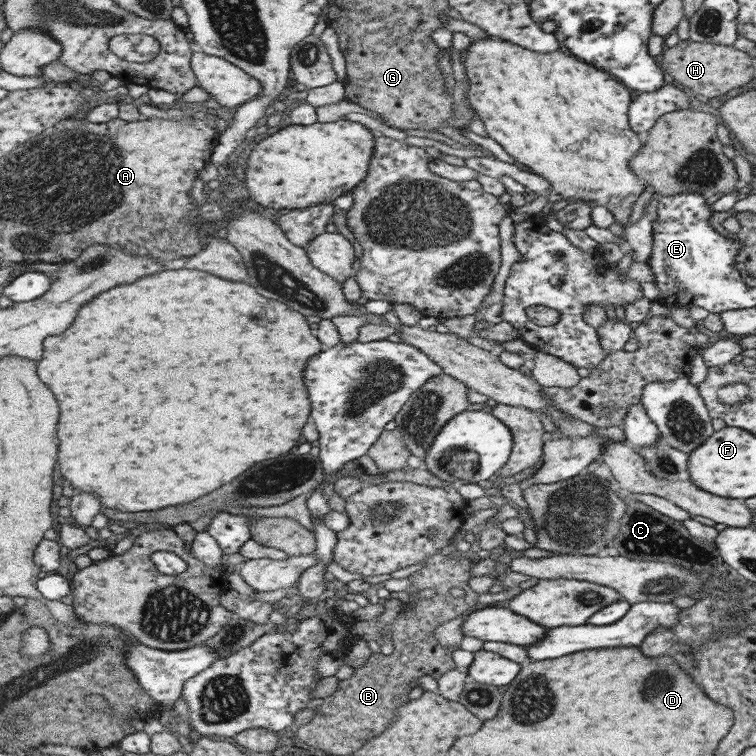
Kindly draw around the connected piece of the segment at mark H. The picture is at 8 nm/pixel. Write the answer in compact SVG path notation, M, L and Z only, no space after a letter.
M683 40L660 54L661 68L677 86L688 93L712 99L742 87L753 78L751 58L731 45L699 43Z

